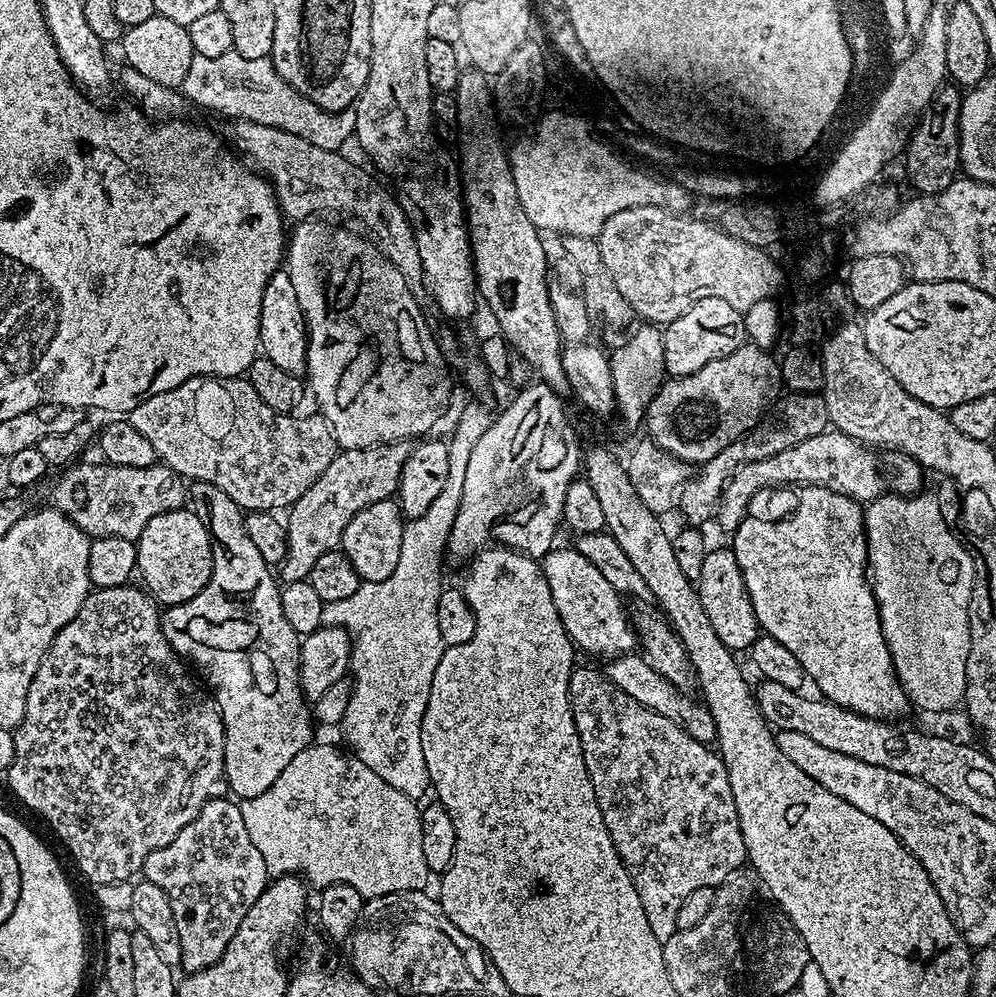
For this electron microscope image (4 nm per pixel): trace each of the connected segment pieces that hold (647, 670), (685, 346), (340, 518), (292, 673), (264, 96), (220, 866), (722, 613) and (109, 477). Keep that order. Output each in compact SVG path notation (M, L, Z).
M643 655L617 656L609 659L607 664L608 680L614 682L614 686L618 686L618 690L626 690L626 694L630 694L630 698L634 698L634 702L642 702L642 706L662 714L662 718L670 718L670 722L674 722L679 728L686 730L686 734L690 734L690 738L694 738L698 742L711 745L715 741L716 727L708 707L699 699L691 700L687 691L675 688L673 684L666 682L666 678L662 678L647 664Z
M702 298L702 302L694 302L694 306L690 306L682 318L674 318L674 322L663 325L662 331L664 371L672 378L694 374L702 370L706 362L726 358L726 354L734 354L734 350L746 343L744 313L722 298Z
M407 443L379 444L369 448L346 448L337 451L335 458L322 470L322 474L292 504L286 512L288 549L283 564L279 565L281 581L306 580L314 562L322 554L330 554L340 548L340 539L346 530L346 522L366 506L374 502L391 500L397 495L410 448Z
M218 494L218 498L206 509L208 533L212 536L210 578L202 591L194 594L194 598L165 607L160 621L172 649L185 661L193 665L196 663L200 667L199 675L208 679L207 687L214 693L216 707L220 709L224 723L226 788L241 801L254 798L274 786L274 778L286 770L290 758L294 758L294 754L302 754L302 750L314 740L314 716L309 701L304 698L304 691L300 689L302 638L294 626L286 622L286 614L282 614L281 585L262 554L258 554L254 542L250 542L244 517L245 513L236 505L234 498L230 498L230 494Z
M234 51L221 54L218 58L193 55L190 70L186 70L182 92L189 101L205 104L224 116L286 130L298 138L306 138L306 142L322 150L340 152L343 144L347 140L351 141L356 134L355 107L343 108L335 114L325 112L323 108L307 100L301 92L294 91L277 74L271 59L266 56L242 58L242 54Z
M232 798L208 800L198 818L178 830L174 842L166 842L146 858L142 876L166 894L174 910L182 946L179 967L185 973L200 972L222 958L234 930L270 883L266 862L250 842L240 804Z
M713 547L706 554L706 562L702 564L702 578L698 582L698 591L702 610L706 610L710 623L714 625L718 638L734 654L751 649L752 644L761 636L760 623L754 614L754 606L750 602L750 594L746 590L746 582L742 578L742 570L738 568L738 558L734 558L731 547Z
M77 462L57 475L51 503L90 538L113 536L135 542L150 518L185 507L185 481L163 462L150 466L84 463Z

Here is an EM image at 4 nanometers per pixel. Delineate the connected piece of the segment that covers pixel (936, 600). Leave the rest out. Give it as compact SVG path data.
M881 494L879 498L867 505L864 514L864 532L868 535L868 566L870 569L870 583L876 605L880 611L880 621L884 630L884 637L896 667L896 676L904 686L909 701L928 712L948 712L957 703L964 699L966 690L966 658L969 657L970 638L969 606L972 603L973 582L975 580L975 559L960 545L960 540L955 536L953 529L942 518L942 510L938 510L935 495L917 494L915 496L898 496L895 494Z

